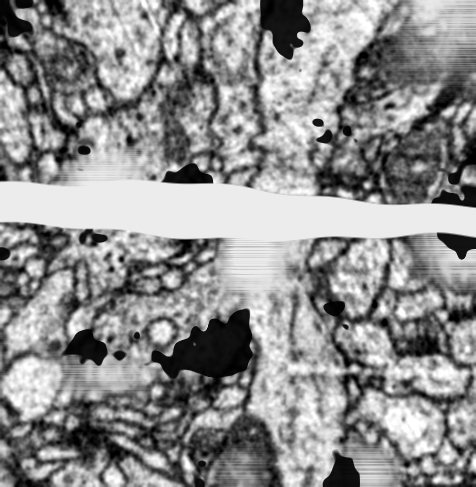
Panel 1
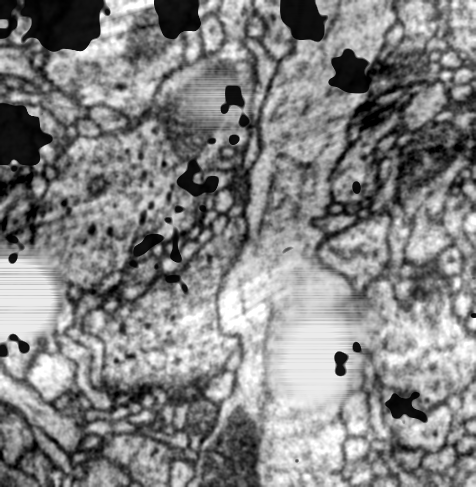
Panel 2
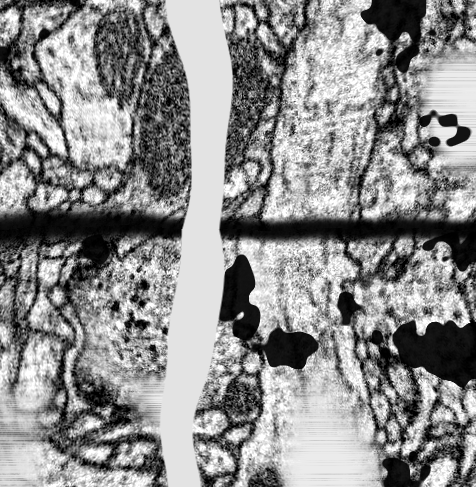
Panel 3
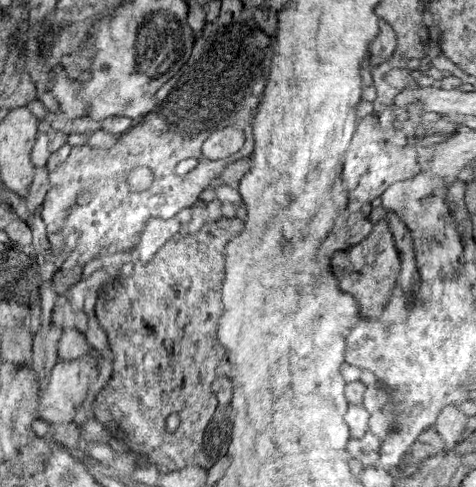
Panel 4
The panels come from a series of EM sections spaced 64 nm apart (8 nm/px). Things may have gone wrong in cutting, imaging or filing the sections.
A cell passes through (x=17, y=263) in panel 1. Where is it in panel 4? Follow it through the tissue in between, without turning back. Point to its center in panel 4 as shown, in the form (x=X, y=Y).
(x=0, y=218)

